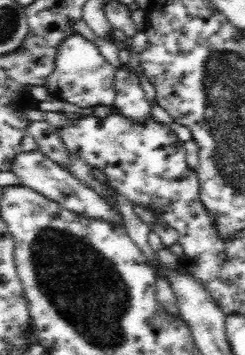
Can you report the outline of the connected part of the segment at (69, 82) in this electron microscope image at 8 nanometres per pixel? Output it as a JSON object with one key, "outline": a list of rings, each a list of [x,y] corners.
{"outline":[[[71,33],[58,46],[54,69],[52,74],[47,76],[45,86],[53,98],[65,100],[81,108],[93,107],[97,104],[111,107],[116,96],[114,84],[118,73],[119,69],[113,67],[101,55],[93,41],[89,41],[80,33]]]}

